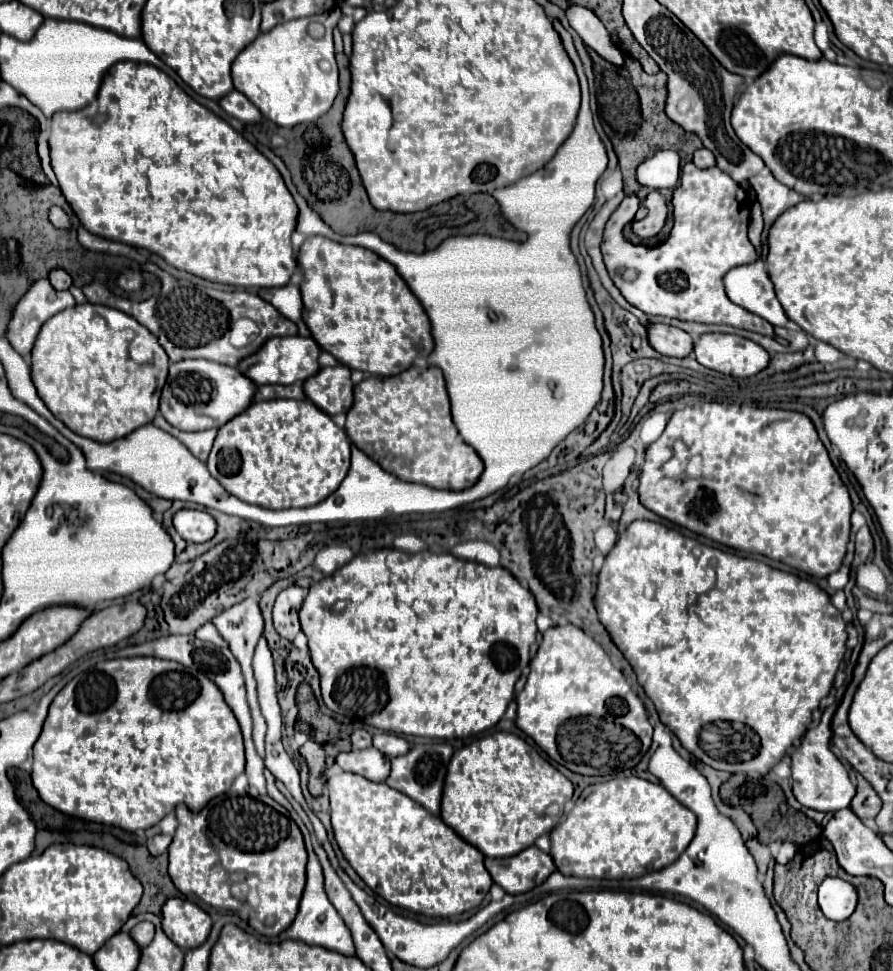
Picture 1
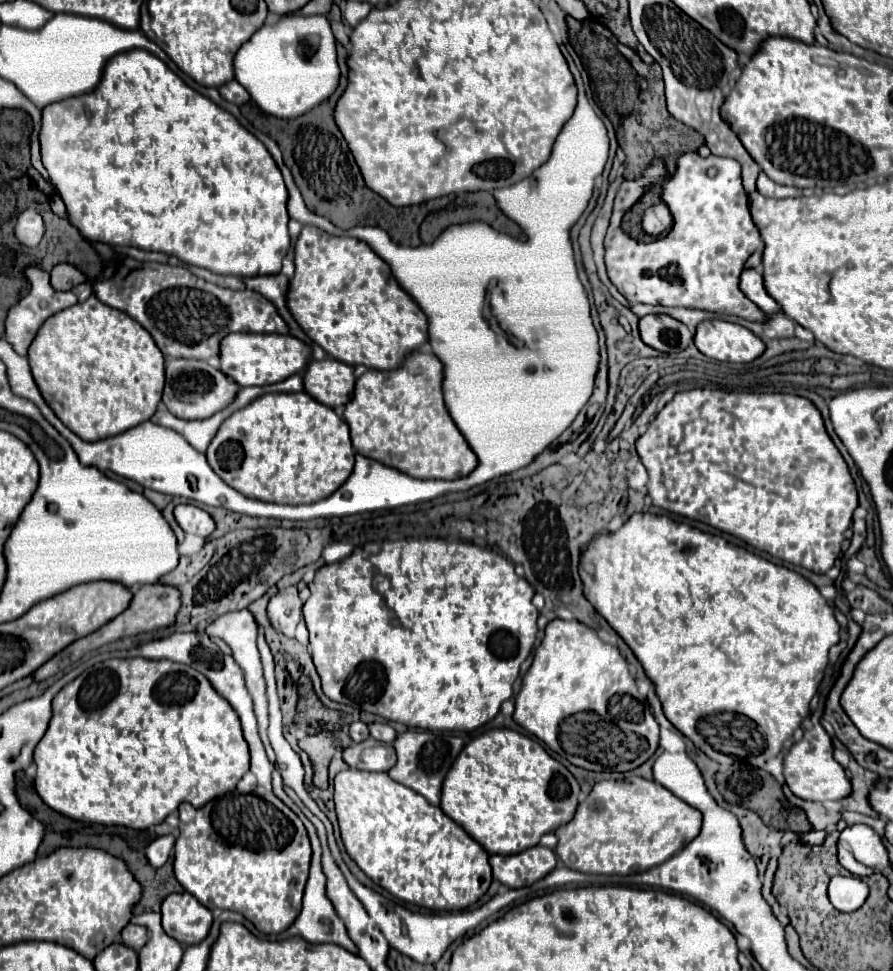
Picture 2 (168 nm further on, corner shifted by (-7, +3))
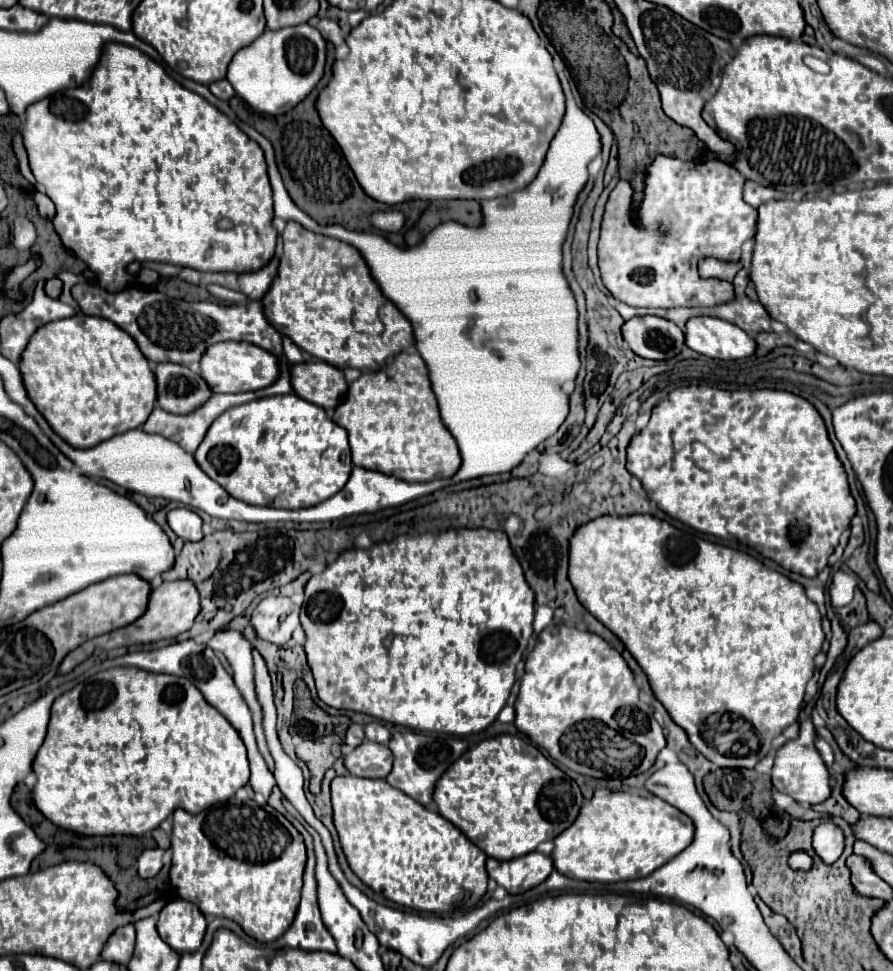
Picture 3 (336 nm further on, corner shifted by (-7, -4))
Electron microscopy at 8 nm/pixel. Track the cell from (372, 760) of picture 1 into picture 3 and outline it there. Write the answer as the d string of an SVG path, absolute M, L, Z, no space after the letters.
M364 741L344 757L344 765L356 777L384 779L392 771L392 751L386 745Z

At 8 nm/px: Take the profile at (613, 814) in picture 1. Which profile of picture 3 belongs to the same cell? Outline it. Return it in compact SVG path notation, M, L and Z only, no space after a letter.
M598 789L580 809L576 821L554 839L554 869L570 879L611 883L646 877L680 851L694 837L692 821L646 789Z

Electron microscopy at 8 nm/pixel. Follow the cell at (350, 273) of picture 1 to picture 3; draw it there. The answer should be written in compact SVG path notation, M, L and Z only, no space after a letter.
M294 221L286 223L282 241L284 255L278 265L278 275L274 277L274 287L270 287L270 295L260 299L260 303L272 327L290 337L302 351L338 369L354 367L360 371L378 371L378 367L388 363L388 359L414 345L410 321L380 293L368 265L354 247L344 241L312 233Z

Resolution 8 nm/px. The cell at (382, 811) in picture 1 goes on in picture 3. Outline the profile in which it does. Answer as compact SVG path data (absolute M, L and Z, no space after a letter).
M334 777L332 805L350 869L386 899L424 913L450 913L474 907L486 893L486 855L440 813L428 811L384 779Z

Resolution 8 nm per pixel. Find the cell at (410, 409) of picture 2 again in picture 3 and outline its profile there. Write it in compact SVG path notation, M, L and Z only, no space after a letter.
M400 353L386 367L378 371L362 373L356 381L352 381L348 385L346 399L334 409L334 415L332 415L334 423L338 423L348 431L354 465L380 471L386 475L396 475L404 481L430 481L434 477L454 475L460 467L458 445L440 419L438 403L432 393L428 369L422 357L418 353Z

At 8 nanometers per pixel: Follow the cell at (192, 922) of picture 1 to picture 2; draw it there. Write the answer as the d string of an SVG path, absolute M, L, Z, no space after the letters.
M170 894L162 904L162 926L180 944L200 944L212 924L212 912L192 894Z

